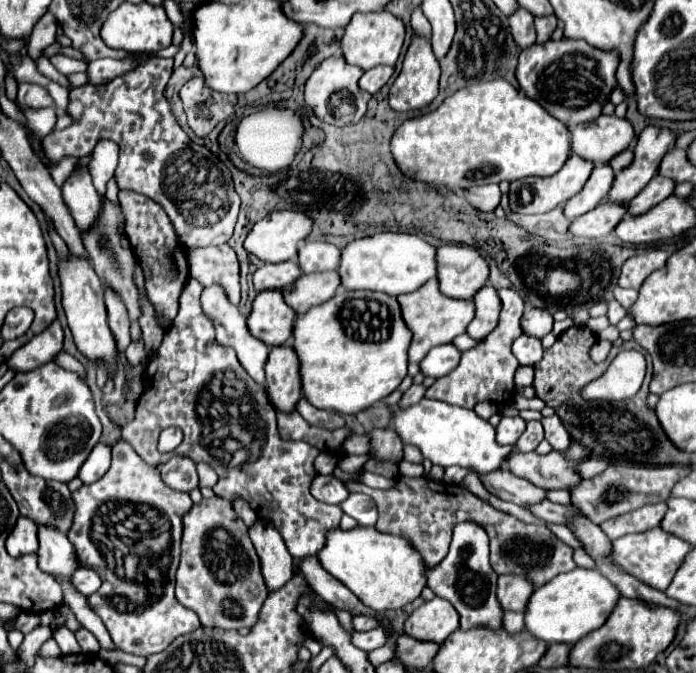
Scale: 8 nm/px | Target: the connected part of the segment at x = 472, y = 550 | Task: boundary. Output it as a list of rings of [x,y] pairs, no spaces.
[[[461,521],[453,529],[453,541],[447,557],[441,565],[427,571],[427,585],[435,591],[437,597],[447,599],[461,617],[461,629],[487,627],[503,629],[503,609],[495,597],[497,575],[489,565],[489,537],[477,521]]]

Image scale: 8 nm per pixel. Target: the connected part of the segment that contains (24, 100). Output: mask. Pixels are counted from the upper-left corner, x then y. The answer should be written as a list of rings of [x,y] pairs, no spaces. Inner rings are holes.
[[[19,83],[17,103],[19,103],[21,109],[23,107],[39,109],[39,107],[51,107],[53,105],[53,99],[47,93],[47,89],[43,89],[41,85],[35,85],[35,83]]]

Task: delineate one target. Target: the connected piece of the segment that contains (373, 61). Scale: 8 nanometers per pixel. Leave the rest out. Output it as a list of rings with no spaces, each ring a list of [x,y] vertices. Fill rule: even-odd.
[[[369,11],[369,13],[357,13],[345,27],[345,33],[341,37],[341,53],[349,65],[357,65],[363,71],[375,67],[375,65],[395,65],[401,47],[405,39],[405,25],[401,19],[393,17],[389,11]]]

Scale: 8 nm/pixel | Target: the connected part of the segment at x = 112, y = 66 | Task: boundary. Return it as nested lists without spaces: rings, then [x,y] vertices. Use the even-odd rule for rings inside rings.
[[[131,57],[127,59],[95,59],[93,63],[87,65],[87,83],[89,85],[101,85],[107,83],[111,79],[115,79],[117,75],[129,71],[135,67],[135,61]]]

